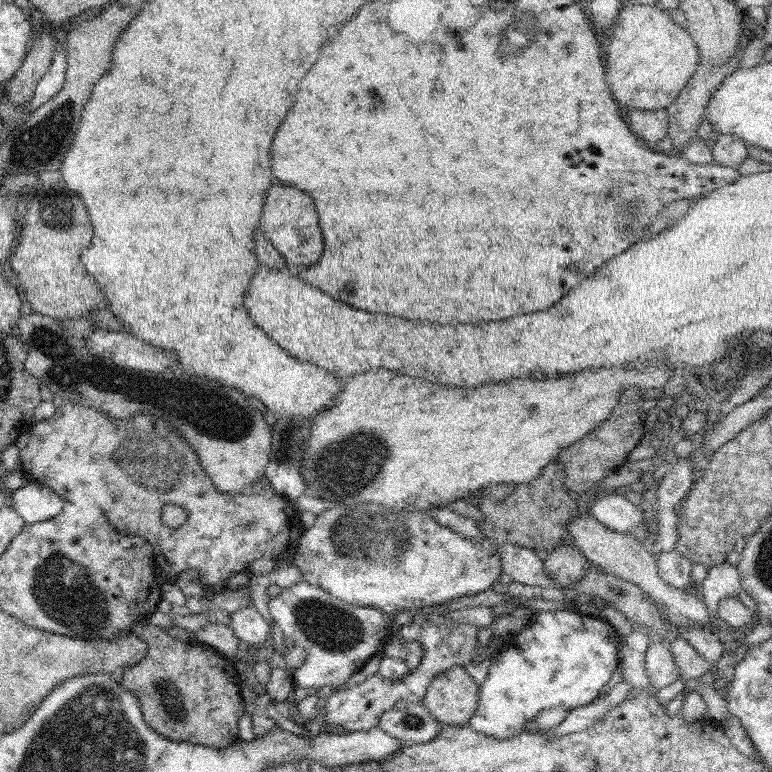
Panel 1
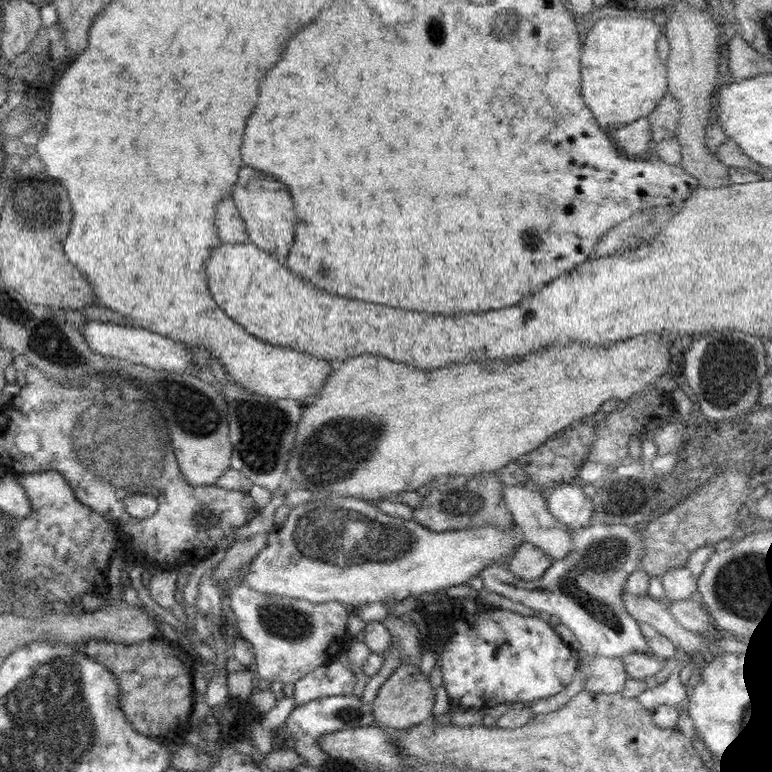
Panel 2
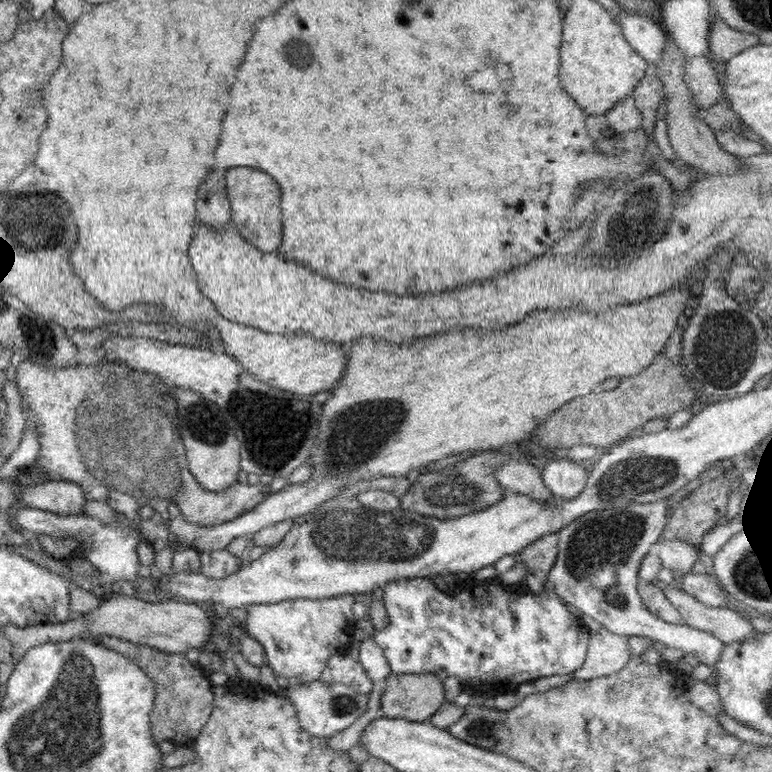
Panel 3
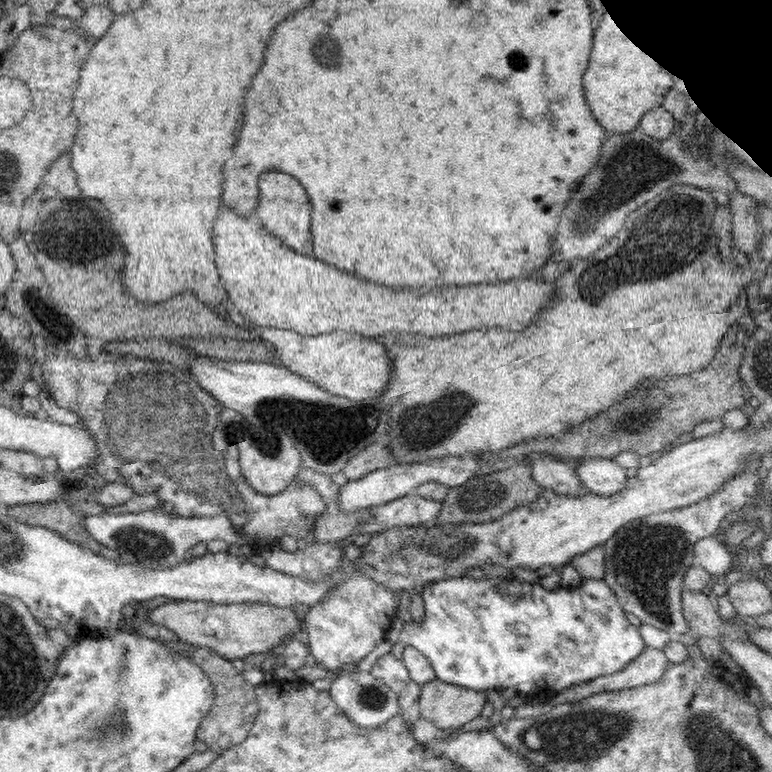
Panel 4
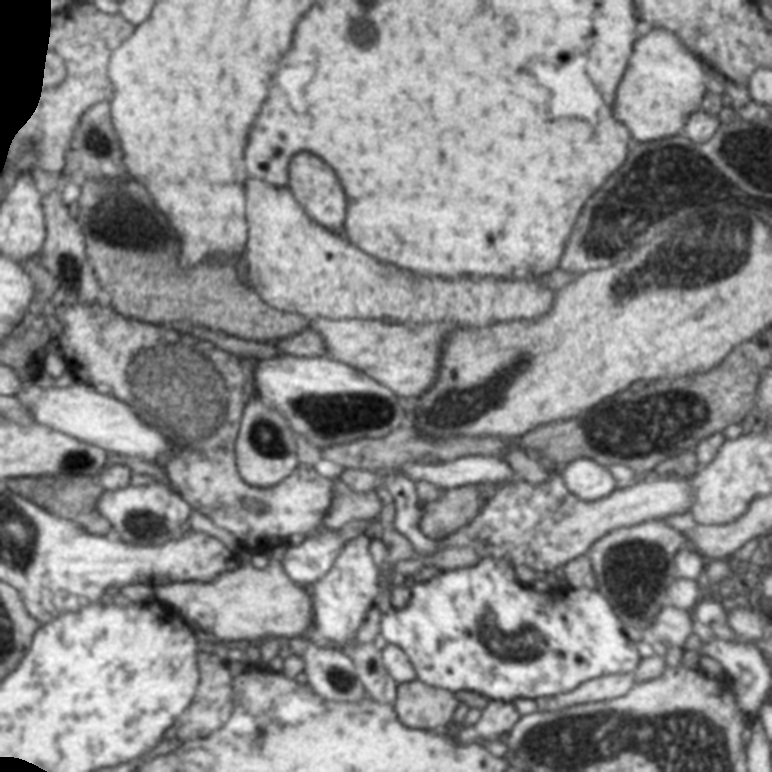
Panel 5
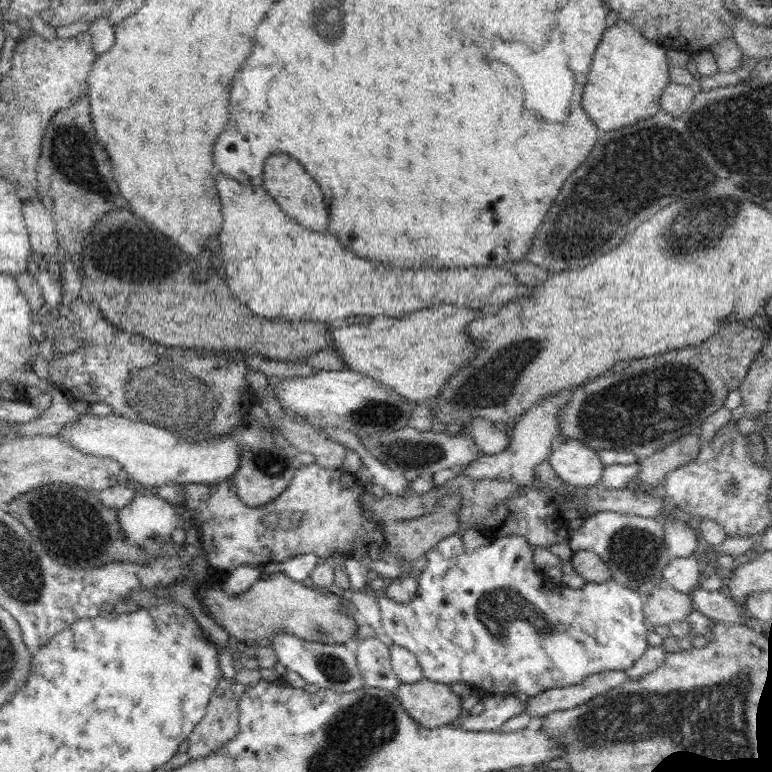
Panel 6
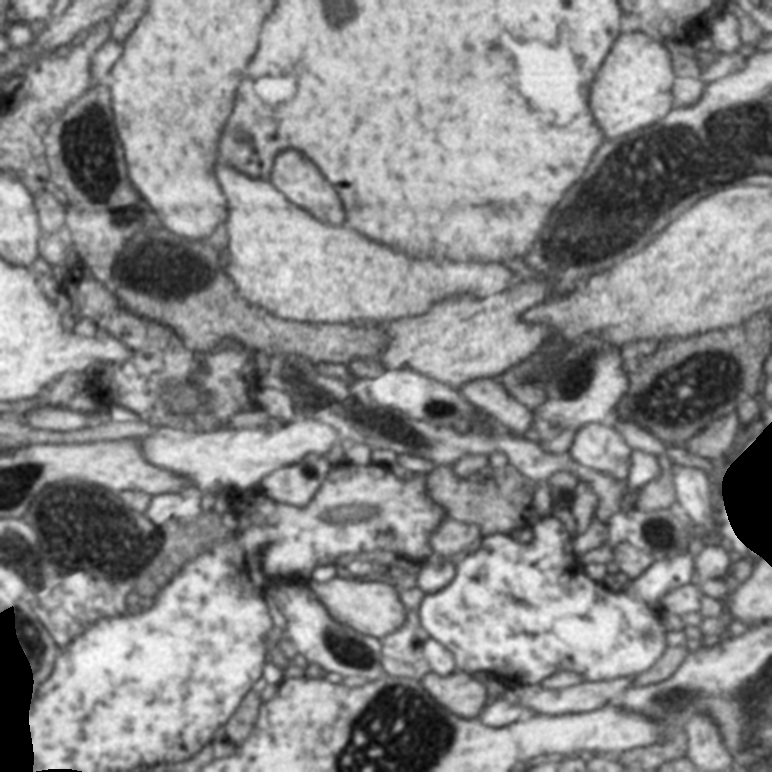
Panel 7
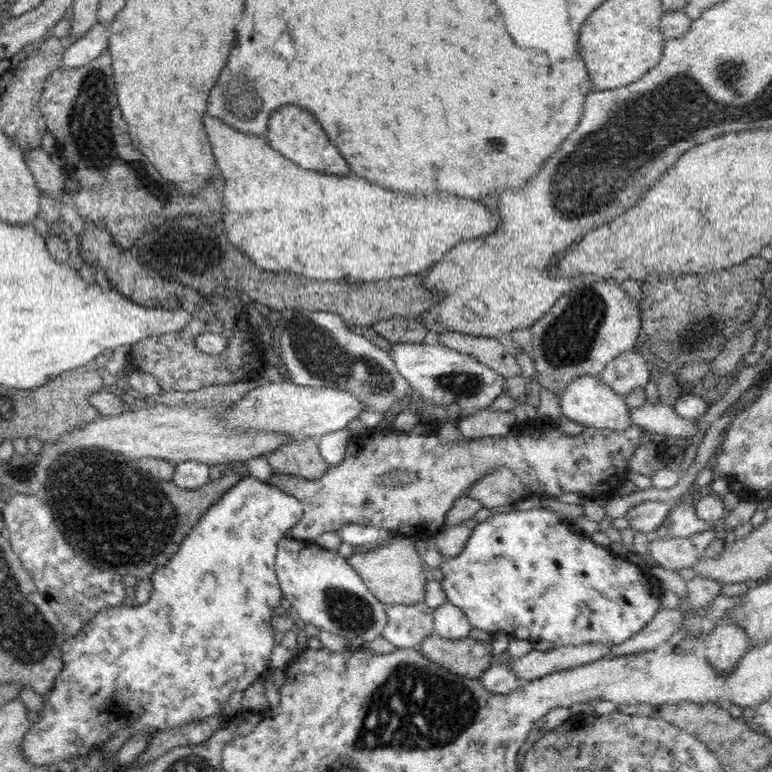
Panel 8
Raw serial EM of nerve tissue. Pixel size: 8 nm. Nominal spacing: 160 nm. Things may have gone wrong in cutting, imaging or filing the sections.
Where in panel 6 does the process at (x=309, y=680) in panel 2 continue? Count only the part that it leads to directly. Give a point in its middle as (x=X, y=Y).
(x=374, y=659)

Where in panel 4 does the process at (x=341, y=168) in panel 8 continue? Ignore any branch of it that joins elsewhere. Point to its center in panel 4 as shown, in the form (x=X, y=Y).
(x=285, y=209)

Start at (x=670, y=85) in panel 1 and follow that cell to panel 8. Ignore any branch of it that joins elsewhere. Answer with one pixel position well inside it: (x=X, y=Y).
(x=623, y=40)

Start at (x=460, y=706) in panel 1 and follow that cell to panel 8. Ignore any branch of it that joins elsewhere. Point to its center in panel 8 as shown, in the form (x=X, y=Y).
(x=468, y=656)

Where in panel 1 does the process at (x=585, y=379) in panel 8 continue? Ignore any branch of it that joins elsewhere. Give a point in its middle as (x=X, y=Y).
(x=614, y=510)

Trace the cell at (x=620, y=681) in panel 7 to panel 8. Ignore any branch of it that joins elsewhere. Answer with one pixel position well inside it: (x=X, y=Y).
(x=535, y=665)

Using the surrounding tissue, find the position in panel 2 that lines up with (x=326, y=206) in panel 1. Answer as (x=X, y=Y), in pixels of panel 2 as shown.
(x=300, y=201)

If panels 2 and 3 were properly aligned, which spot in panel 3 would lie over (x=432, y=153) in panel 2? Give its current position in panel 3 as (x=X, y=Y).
(x=417, y=144)

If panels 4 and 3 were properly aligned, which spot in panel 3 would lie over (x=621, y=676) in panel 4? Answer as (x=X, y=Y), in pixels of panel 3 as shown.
(x=578, y=667)

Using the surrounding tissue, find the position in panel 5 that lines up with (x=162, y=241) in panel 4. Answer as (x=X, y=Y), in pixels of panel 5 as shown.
(x=192, y=222)

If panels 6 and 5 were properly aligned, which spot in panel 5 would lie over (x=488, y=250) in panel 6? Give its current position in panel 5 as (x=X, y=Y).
(x=506, y=253)

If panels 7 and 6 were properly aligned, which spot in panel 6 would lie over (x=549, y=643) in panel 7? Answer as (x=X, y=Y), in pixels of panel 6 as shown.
(x=515, y=649)

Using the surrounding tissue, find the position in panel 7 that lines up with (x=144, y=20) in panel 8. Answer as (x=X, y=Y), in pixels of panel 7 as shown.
(x=151, y=46)

